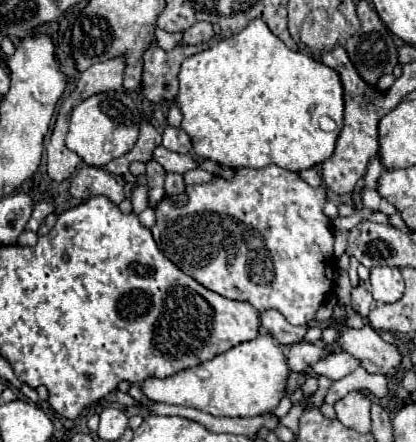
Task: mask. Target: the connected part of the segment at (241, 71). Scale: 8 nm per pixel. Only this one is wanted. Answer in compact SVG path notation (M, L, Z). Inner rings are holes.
M253 19L241 33L187 57L179 73L177 103L183 113L181 129L189 135L195 155L227 167L261 169L271 163L289 171L317 167L333 155L337 133L343 128L343 87L337 71L305 53L287 49L263 19Z

